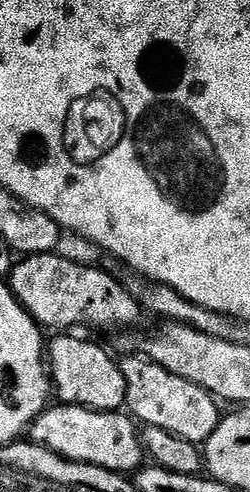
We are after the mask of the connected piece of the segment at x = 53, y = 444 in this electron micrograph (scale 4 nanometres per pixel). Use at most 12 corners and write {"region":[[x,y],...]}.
{"region":[[50,405],[28,439],[72,463],[134,473],[139,424]]}

